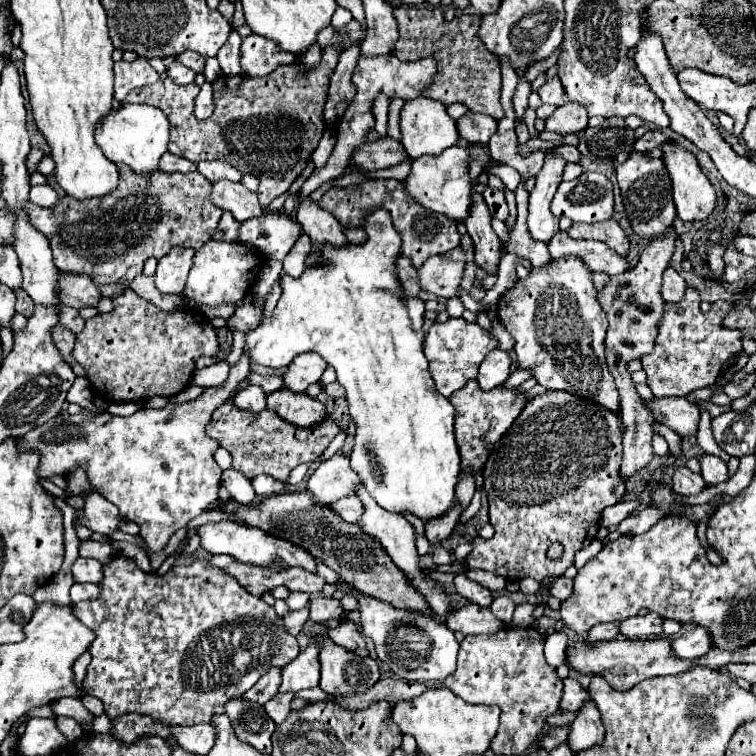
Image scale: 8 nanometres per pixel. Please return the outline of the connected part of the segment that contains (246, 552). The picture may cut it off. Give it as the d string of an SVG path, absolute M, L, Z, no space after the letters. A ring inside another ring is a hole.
M216 522L216 524L204 524L198 528L198 534L202 536L202 548L210 554L230 554L238 562L254 564L254 566L268 566L276 556L280 556L288 566L302 566L310 572L316 572L316 560L306 554L306 550L294 546L292 542L282 542L280 538L272 538L272 534L266 534L264 530L254 530L250 526L240 526L232 522Z

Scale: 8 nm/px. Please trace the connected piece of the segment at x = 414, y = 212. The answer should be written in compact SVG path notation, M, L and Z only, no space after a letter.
M362 180L360 184L346 186L346 188L330 188L318 202L324 210L332 212L342 226L362 226L362 218L374 212L378 206L388 210L392 214L394 226L398 234L402 236L402 256L412 258L414 266L422 266L426 258L434 254L442 254L452 250L460 244L460 234L456 230L456 224L450 222L444 214L434 214L426 208L422 208L416 200L412 200L402 190L402 182L398 180Z

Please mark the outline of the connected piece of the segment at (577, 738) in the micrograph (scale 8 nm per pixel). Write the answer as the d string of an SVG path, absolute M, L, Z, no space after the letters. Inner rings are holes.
M586 700L578 710L576 720L572 722L570 736L568 736L570 748L574 752L580 752L596 744L602 744L602 738L604 738L604 726L600 720L598 706L594 700Z

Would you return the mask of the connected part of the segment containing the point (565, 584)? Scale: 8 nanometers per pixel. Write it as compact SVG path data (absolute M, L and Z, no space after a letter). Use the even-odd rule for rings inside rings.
M560 576L560 578L558 578L556 582L554 582L552 590L550 590L550 594L552 594L554 598L558 598L560 602L568 600L568 598L572 596L572 592L574 592L574 586L572 586L572 580L570 580L570 578L566 578L566 576Z

